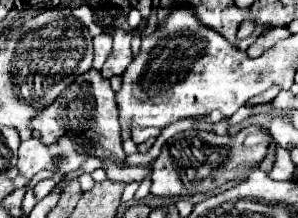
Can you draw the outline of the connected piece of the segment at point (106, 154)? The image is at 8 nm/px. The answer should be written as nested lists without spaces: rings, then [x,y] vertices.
[[[94,68],[78,76],[56,100],[50,104],[48,110],[36,114],[30,120],[30,130],[34,136],[42,140],[42,144],[56,144],[62,136],[70,136],[72,142],[76,142],[78,152],[84,150],[84,146],[90,146],[90,156],[96,156],[102,160],[102,168],[112,182],[142,182],[150,176],[150,166],[126,166],[126,154],[122,150],[120,142],[120,122],[118,122],[118,108],[116,98],[110,88],[110,82],[102,78],[102,74]]]

